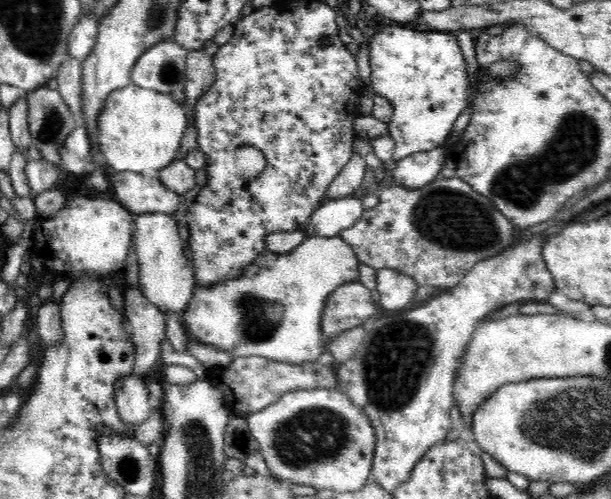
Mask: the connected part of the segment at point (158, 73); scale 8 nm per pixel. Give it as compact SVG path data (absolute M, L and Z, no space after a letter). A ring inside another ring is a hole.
M173 38L168 41L160 41L158 44L145 50L140 58L137 58L131 73L131 83L146 90L172 95L175 91L184 91L186 79L187 50L176 43Z

